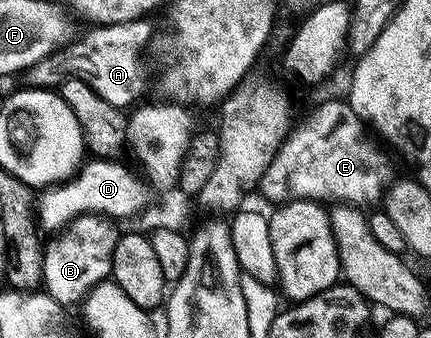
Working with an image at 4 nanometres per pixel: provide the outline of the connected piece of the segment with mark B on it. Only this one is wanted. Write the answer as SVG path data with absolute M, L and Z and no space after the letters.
M82 214L74 221L63 227L62 233L54 242L46 246L44 250L44 276L42 279L43 289L54 301L61 306L71 307L71 302L79 303L87 298L88 293L100 282L105 281L112 273L112 253L116 247L118 237L117 223L107 216L98 214Z

